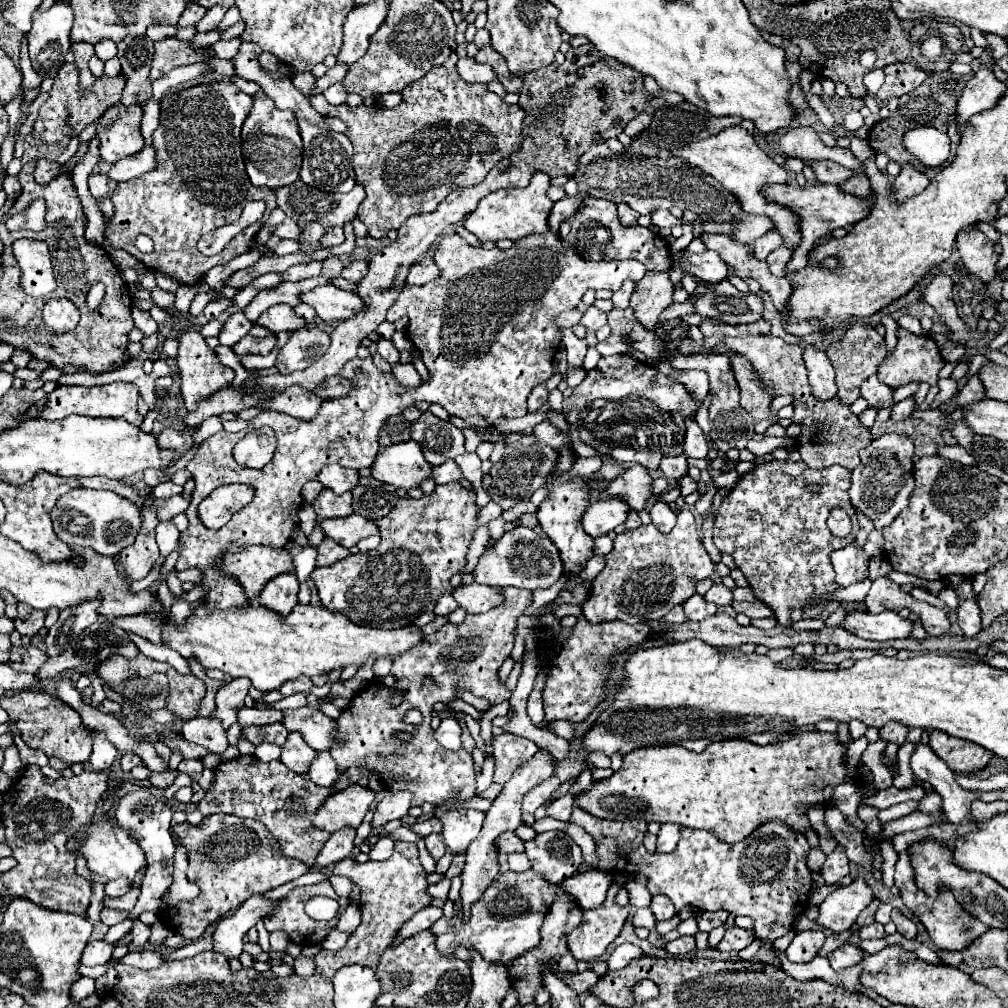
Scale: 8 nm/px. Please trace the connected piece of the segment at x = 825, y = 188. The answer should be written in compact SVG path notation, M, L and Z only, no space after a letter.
M770 184L768 188L762 188L766 200L776 200L776 204L784 204L792 212L798 214L798 228L802 242L793 252L791 259L786 264L785 270L794 272L804 268L808 262L807 256L814 242L818 242L822 236L826 236L830 230L852 226L858 220L868 216L868 198L858 198L852 194L842 194L838 186L828 186L828 184L814 184L814 186L788 186L788 184Z

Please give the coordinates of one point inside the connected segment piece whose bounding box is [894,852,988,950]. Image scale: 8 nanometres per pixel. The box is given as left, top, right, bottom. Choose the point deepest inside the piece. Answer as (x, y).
(948, 928)

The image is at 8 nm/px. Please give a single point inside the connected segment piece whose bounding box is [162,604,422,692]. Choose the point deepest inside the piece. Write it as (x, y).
(249, 641)

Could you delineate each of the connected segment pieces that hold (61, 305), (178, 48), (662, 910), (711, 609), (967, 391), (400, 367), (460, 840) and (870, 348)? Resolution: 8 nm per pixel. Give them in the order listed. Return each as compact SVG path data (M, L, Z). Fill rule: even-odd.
M66 298L50 300L44 306L44 322L54 332L70 332L72 328L76 328L78 320L80 320L80 312Z
M168 38L154 44L154 60L150 68L150 80L162 78L166 72L170 72L176 66L186 66L194 62L204 62L210 56L204 54L204 48L190 48L190 42L180 42L176 38Z
M652 896L650 910L656 920L670 920L674 916L674 906L666 896Z
M694 594L694 596L684 604L684 610L686 610L688 620L704 620L704 618L716 614L716 606L714 606L714 604L708 604L708 602L704 600L704 596L700 596L700 594Z
M974 374L968 384L952 398L952 402L956 402L958 406L966 406L966 404L972 404L972 402L978 402L984 398L984 386L982 382L978 380L978 374Z
M398 362L396 366L392 366L392 372L394 372L396 380L400 380L402 384L406 384L408 388L416 388L416 386L422 382L420 374L416 372L416 368L414 368L412 364L402 364L402 362Z
M425 802L422 806L423 814L434 814L444 822L444 842L452 854L466 852L470 842L478 836L484 822L484 812L480 810L452 810L442 811L432 804Z
M850 324L850 328L844 332L844 338L828 346L828 358L836 370L838 398L842 404L852 404L858 398L860 384L870 374L878 372L878 366L884 362L884 356L886 356L884 336L878 334L870 324Z

